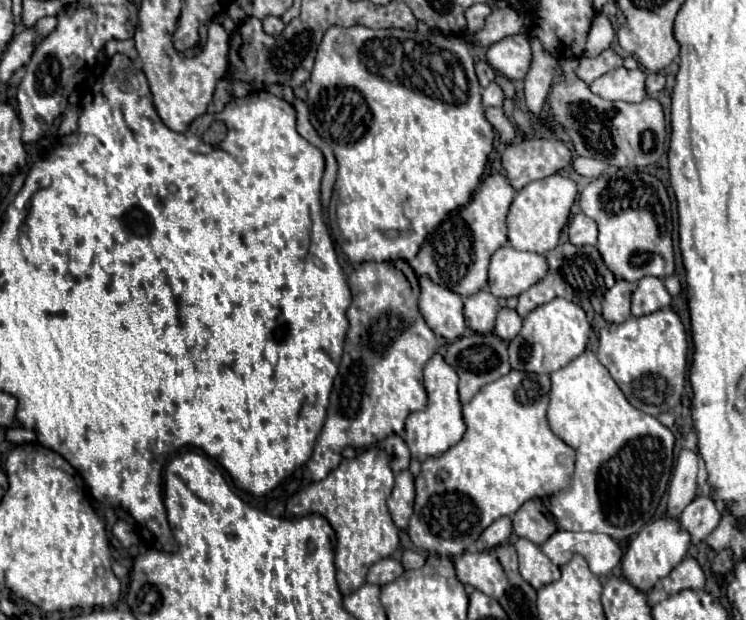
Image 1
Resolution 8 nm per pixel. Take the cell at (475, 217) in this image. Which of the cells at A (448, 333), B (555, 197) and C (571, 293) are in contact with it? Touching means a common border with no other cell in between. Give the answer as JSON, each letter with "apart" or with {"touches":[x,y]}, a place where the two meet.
{"A":{"touches":[442,285]},"B":{"touches":[506,216]},"C":"apart"}

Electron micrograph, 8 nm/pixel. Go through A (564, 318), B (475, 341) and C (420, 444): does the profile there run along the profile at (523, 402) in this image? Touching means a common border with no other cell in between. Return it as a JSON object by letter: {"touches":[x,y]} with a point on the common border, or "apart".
{"A":{"touches":[529,372]},"B":{"touches":[484,386]},"C":{"touches":[457,441]}}

